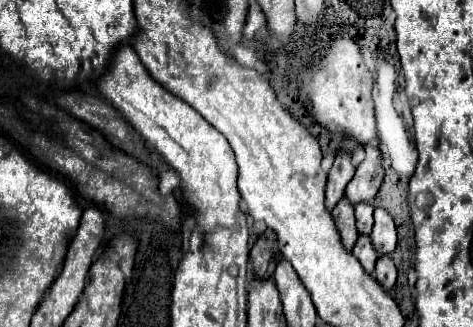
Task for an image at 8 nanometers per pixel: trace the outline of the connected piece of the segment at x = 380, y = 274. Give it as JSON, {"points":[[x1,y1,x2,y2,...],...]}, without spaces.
{"points":[[387,256,387,258,379,258,377,260,377,266,375,266,375,280,389,292,395,282,397,282,397,270,395,270,395,264,393,260]]}

